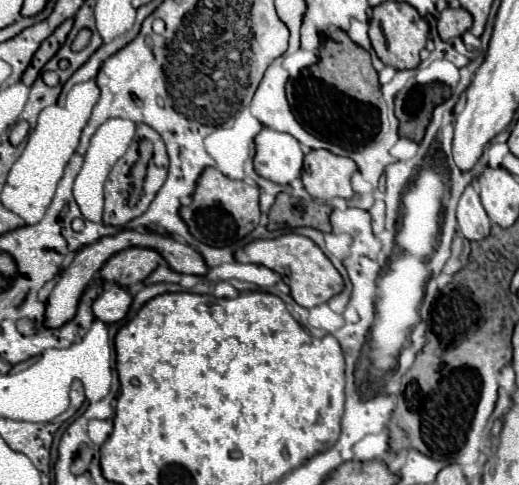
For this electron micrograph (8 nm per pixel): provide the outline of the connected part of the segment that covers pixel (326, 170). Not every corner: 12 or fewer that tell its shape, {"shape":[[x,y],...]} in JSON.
{"shape":[[326,149],[304,157],[302,183],[312,197],[352,199],[350,157]]}

